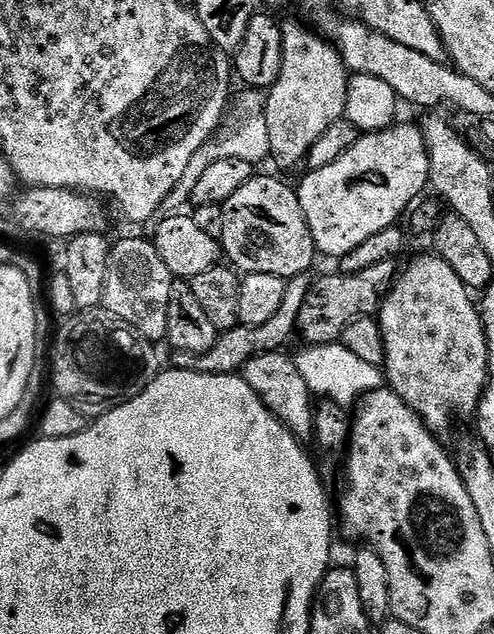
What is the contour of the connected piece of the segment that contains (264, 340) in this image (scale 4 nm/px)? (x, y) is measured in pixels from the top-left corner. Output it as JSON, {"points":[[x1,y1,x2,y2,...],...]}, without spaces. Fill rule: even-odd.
{"points":[[300,274,296,278,287,279,287,284,286,296,282,296,282,304,278,308,278,312,274,312,274,316,271,320,266,320,266,324,261,326,241,324,217,333,214,348,201,354,177,350,171,355,173,357,171,365,177,370,193,370,203,374,240,374,247,362,254,356,275,350,283,351,284,345,297,333,296,321,302,304,306,301,310,278,308,274]]}

